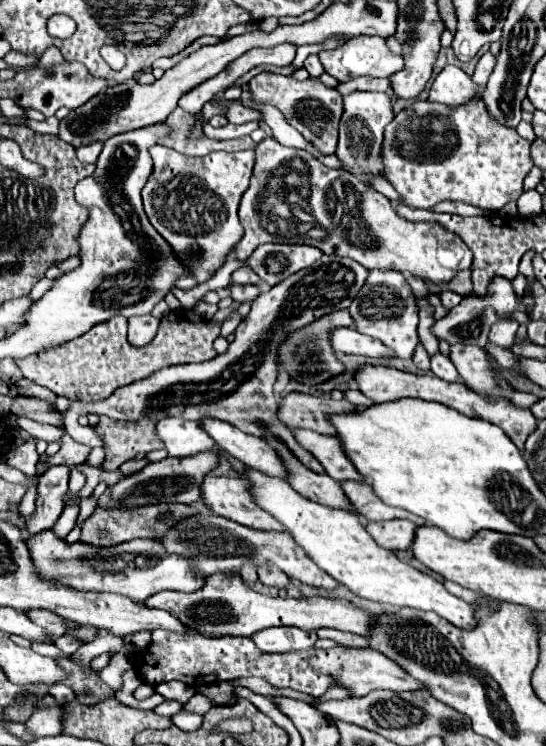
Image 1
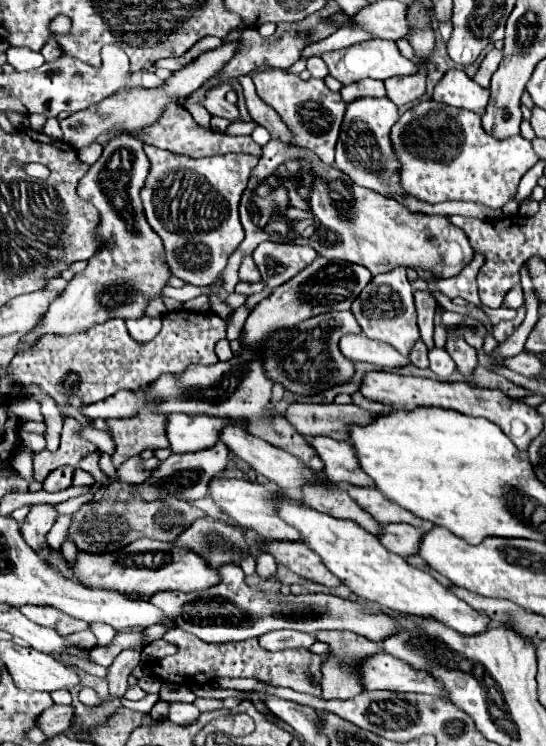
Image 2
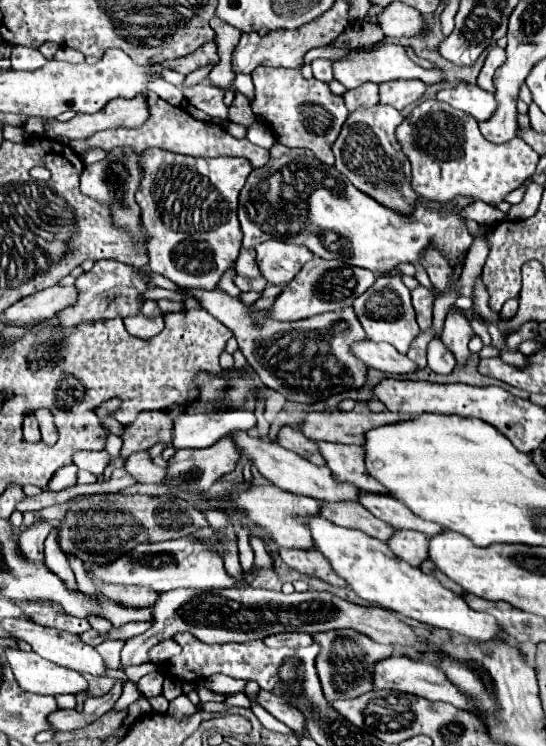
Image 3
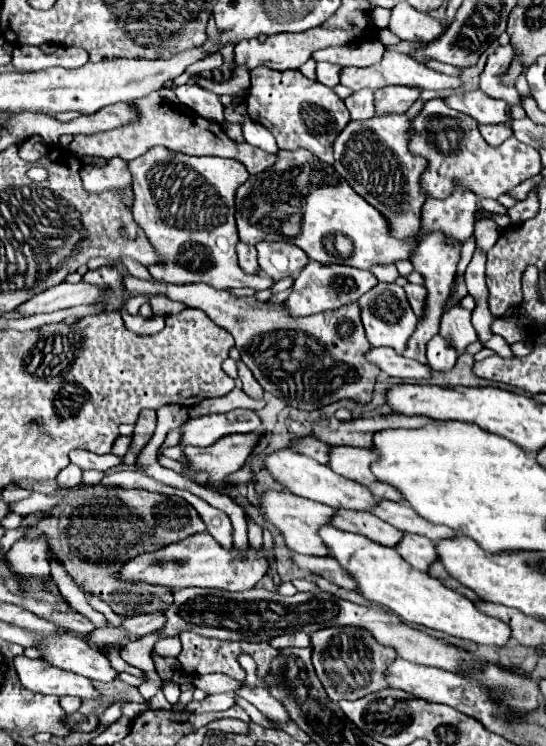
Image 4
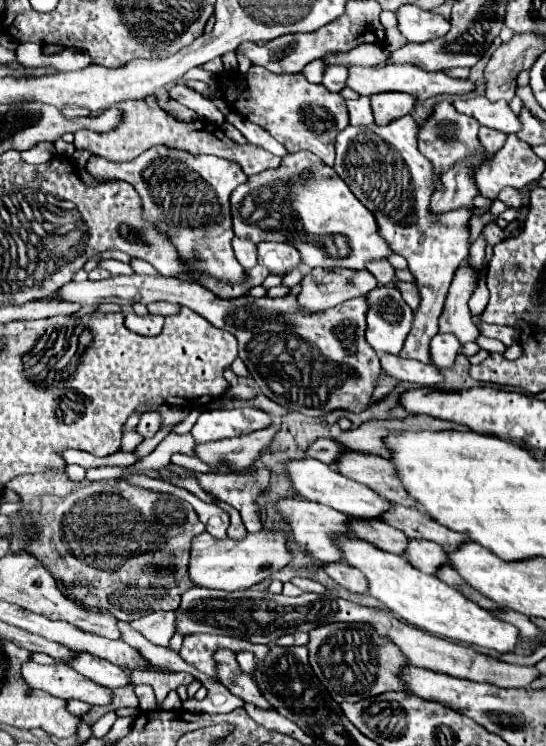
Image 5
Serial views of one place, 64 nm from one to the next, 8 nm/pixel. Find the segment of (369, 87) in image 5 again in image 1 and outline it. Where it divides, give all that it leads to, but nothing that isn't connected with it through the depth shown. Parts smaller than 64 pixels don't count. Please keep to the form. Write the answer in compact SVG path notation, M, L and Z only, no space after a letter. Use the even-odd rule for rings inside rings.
M356 36L356 38L350 38L346 44L342 44L336 50L322 50L322 52L318 52L318 58L320 58L324 70L330 76L334 76L338 82L346 82L346 80L352 80L356 76L384 78L384 76L390 76L390 74L402 70L402 66L404 66L402 56L392 54L386 48L384 38L378 38L378 36Z

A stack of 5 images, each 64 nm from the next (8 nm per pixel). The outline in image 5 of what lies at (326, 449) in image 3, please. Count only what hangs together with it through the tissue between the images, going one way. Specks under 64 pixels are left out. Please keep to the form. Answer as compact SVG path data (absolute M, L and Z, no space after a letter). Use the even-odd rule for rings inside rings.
M344 450L336 460L338 472L352 478L376 494L402 506L416 506L416 502L406 494L400 480L394 476L394 466L376 454L364 454L356 450Z

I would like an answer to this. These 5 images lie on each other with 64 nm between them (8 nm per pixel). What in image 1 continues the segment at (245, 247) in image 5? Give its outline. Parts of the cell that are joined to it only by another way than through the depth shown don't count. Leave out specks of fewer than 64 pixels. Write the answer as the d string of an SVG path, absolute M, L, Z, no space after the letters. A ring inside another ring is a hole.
M238 268L232 272L232 284L260 284L260 278L250 268Z

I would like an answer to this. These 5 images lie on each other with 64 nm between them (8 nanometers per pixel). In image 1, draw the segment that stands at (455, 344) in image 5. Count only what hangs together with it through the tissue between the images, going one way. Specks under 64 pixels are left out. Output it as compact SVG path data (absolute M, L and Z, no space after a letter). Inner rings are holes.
M442 354L432 356L432 372L434 372L434 376L438 376L446 382L456 382L458 380L458 372L456 372L454 364L450 362L448 356L442 356Z

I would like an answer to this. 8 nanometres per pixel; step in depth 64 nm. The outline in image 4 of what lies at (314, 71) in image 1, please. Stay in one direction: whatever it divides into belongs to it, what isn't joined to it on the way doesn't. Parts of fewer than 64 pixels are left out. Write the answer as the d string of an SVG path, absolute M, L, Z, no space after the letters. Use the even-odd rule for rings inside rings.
M328 62L316 64L316 80L330 88L334 88L338 84L338 72L340 72L340 66L336 66L336 64L328 64Z

